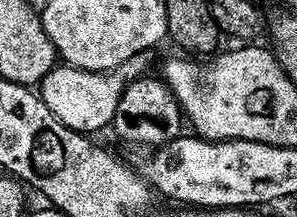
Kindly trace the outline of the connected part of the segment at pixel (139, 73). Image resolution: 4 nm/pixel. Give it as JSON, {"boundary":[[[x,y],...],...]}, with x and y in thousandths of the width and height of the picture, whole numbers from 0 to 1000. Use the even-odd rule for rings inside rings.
{"boundary":[[[492,235],[444,258],[384,327],[279,327],[226,304],[192,300],[131,392],[128,424],[185,558],[256,613],[323,627],[397,544],[407,512],[411,442],[441,378],[488,355],[519,286],[522,244]]]}

